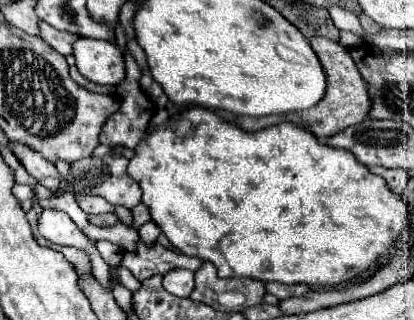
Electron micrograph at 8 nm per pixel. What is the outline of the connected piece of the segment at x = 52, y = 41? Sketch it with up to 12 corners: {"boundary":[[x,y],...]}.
{"boundary":[[41,21],[41,39],[61,55],[73,53],[79,35]]}

